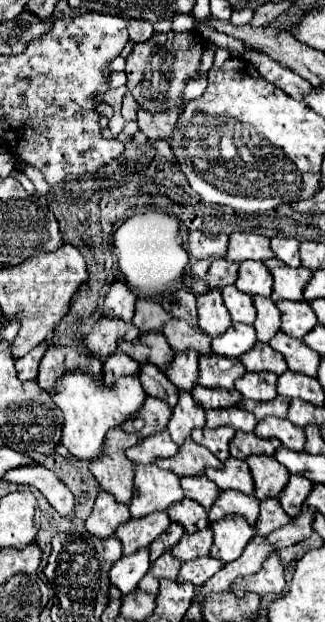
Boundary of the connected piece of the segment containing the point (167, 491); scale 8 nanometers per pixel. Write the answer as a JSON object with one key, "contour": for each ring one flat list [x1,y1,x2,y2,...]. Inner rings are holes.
{"contour":[[135,465,133,483,133,497,129,501,129,511,133,517,145,517,153,511,167,511,171,503,183,499,179,477,171,471,159,469,157,465]]}

